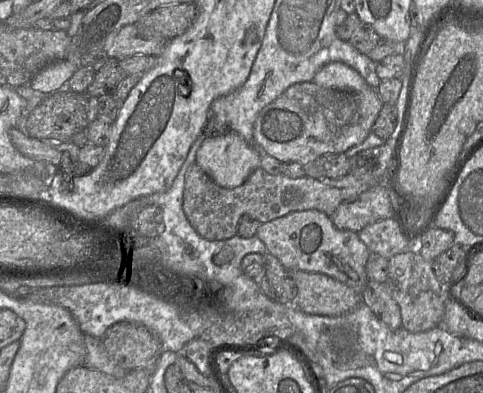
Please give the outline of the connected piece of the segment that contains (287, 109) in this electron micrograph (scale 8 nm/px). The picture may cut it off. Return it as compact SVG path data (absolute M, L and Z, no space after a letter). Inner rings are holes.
M313 81L295 83L258 113L254 143L282 163L305 165L324 154L344 153L361 144L372 132L383 104L377 89L372 87L350 91L322 87Z

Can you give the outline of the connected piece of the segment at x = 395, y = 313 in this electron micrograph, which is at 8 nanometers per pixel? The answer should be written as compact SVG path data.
M368 280L361 293L361 301L390 329L397 330L402 327L399 305L391 296L385 283Z

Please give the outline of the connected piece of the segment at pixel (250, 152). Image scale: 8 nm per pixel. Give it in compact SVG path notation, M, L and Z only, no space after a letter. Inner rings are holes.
M234 131L206 137L196 154L196 164L227 189L242 185L260 162L257 150Z

